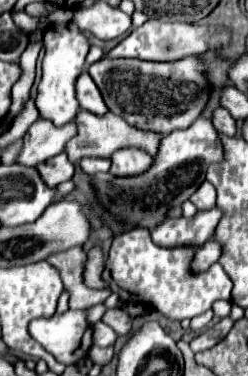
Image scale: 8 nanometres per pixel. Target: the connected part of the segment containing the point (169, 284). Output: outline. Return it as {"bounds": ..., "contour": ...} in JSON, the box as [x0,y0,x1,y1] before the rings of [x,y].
{"bounds":[106,229,232,331],"contour":[[[130,229],[114,237],[108,251],[108,259],[106,259],[106,269],[110,271],[110,281],[114,283],[118,293],[130,295],[136,301],[164,313],[170,319],[176,319],[176,321],[192,319],[190,329],[200,331],[212,319],[212,311],[208,311],[212,303],[218,299],[230,301],[232,281],[218,263],[214,263],[204,273],[192,275],[190,273],[192,255],[194,255],[194,249],[190,247],[164,249],[154,245],[154,241],[150,239],[150,231]]]}

